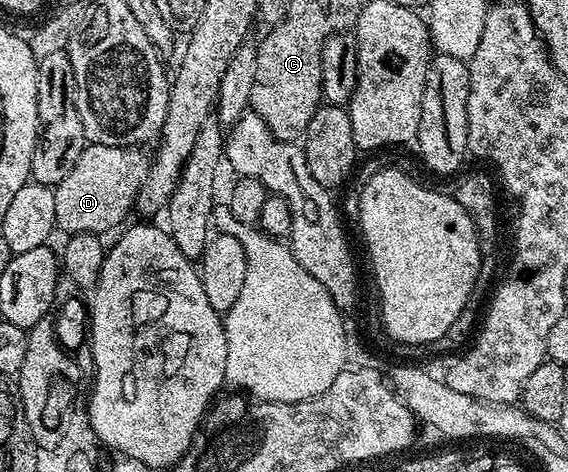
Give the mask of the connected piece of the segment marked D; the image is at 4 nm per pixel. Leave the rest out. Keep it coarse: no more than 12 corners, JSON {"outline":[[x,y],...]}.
{"outline":[[87,144],[53,186],[63,234],[106,235],[135,208],[150,161]]}

